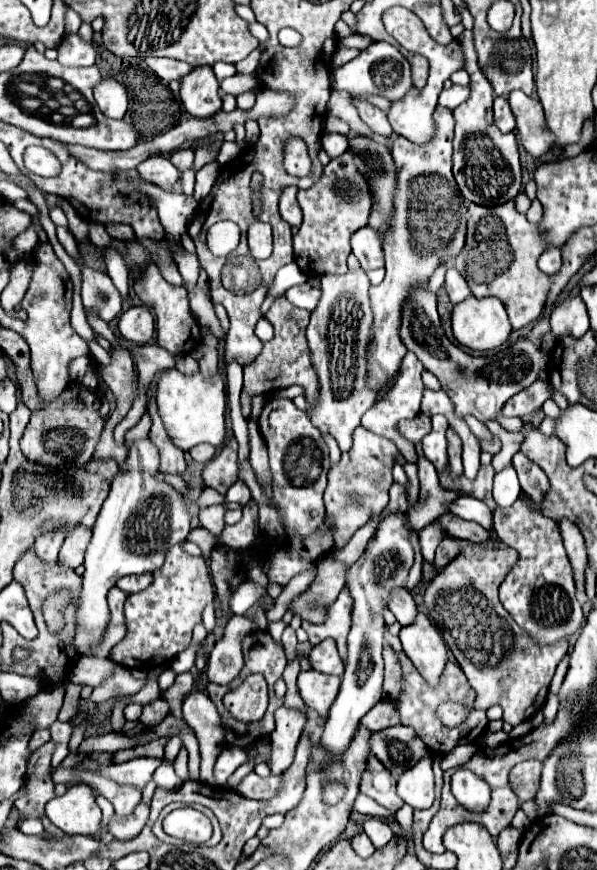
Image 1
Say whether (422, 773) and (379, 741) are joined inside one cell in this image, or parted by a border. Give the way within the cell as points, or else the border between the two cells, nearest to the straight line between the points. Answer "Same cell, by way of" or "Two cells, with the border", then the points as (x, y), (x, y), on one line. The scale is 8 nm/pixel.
Two cells, with the border (397, 779), (408, 768), (411, 768), (414, 764), (416, 764), (416, 762), (418, 762), (418, 760), (422, 758), (422, 756), (425, 756), (430, 752)

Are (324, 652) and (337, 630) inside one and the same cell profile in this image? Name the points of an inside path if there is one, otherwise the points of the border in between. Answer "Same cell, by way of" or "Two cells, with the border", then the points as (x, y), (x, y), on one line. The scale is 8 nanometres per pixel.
Two cells, with the border (314, 647), (325, 639), (333, 638), (337, 644), (340, 658), (345, 663)

